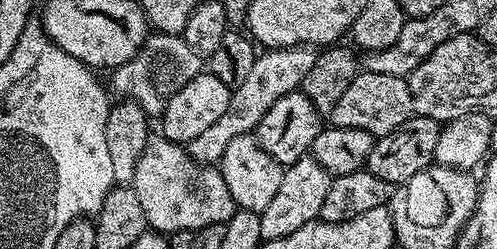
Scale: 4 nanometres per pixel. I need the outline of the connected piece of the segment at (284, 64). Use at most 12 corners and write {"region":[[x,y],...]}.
{"region":[[270,49],[230,92],[227,111],[187,142],[199,162],[252,134],[275,99],[300,90],[318,50]]}

